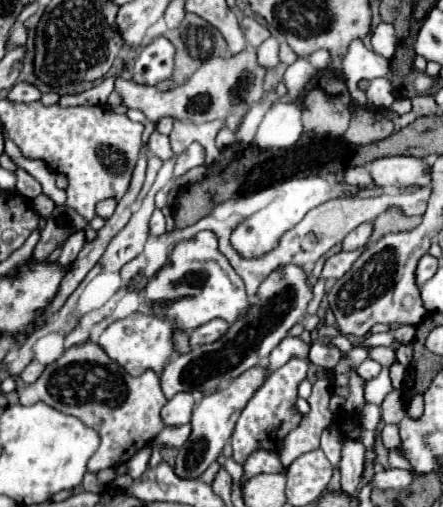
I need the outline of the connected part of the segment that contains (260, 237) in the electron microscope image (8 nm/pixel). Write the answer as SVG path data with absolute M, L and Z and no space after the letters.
M305 176L305 178L291 178L285 180L283 184L285 188L281 190L281 194L263 210L259 210L257 214L249 216L243 224L239 224L233 234L231 234L231 244L233 248L245 256L245 258L255 258L255 256L263 256L265 252L269 252L271 248L277 246L279 238L283 236L283 232L287 232L289 228L293 228L295 224L299 224L303 220L303 216L317 208L319 204L333 200L333 198L349 198L361 192L361 188L355 188L353 184L347 182L329 182L327 178L321 176Z

